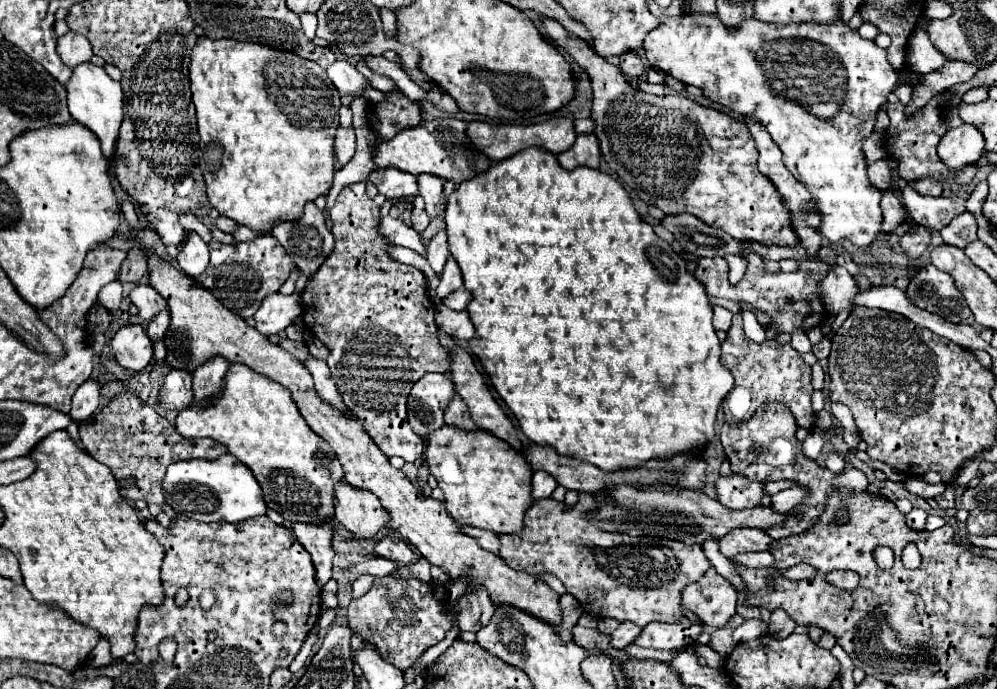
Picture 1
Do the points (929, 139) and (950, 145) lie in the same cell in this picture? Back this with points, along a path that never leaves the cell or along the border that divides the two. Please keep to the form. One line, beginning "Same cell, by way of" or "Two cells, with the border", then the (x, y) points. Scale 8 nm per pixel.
Two cells, with the border (948, 129), (937, 147), (937, 155), (940, 162), (943, 162), (944, 166), (952, 170), (959, 170), (966, 166), (976, 166)

